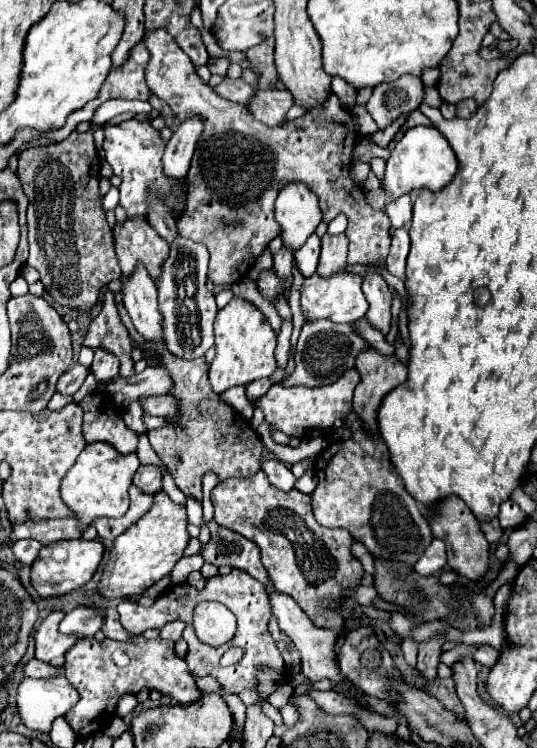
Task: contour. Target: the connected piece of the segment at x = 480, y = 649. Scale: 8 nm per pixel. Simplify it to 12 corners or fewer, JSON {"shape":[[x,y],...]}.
{"shape":[[477,645],[473,659],[481,665],[495,665],[499,651],[489,645]]}

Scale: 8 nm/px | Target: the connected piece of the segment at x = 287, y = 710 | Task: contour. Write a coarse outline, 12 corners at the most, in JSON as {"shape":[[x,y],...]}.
{"shape":[[289,705],[279,708],[285,725],[293,727],[301,721],[297,705]]}

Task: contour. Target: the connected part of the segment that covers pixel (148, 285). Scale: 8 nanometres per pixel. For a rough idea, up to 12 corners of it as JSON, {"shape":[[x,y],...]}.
{"shape":[[143,265],[125,279],[123,303],[147,341],[163,343],[155,283]]}

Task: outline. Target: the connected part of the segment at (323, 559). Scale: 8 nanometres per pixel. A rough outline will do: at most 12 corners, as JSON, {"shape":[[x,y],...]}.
{"shape":[[263,471],[211,491],[213,519],[259,545],[275,589],[317,627],[361,585],[347,529],[313,517],[309,495]]}

